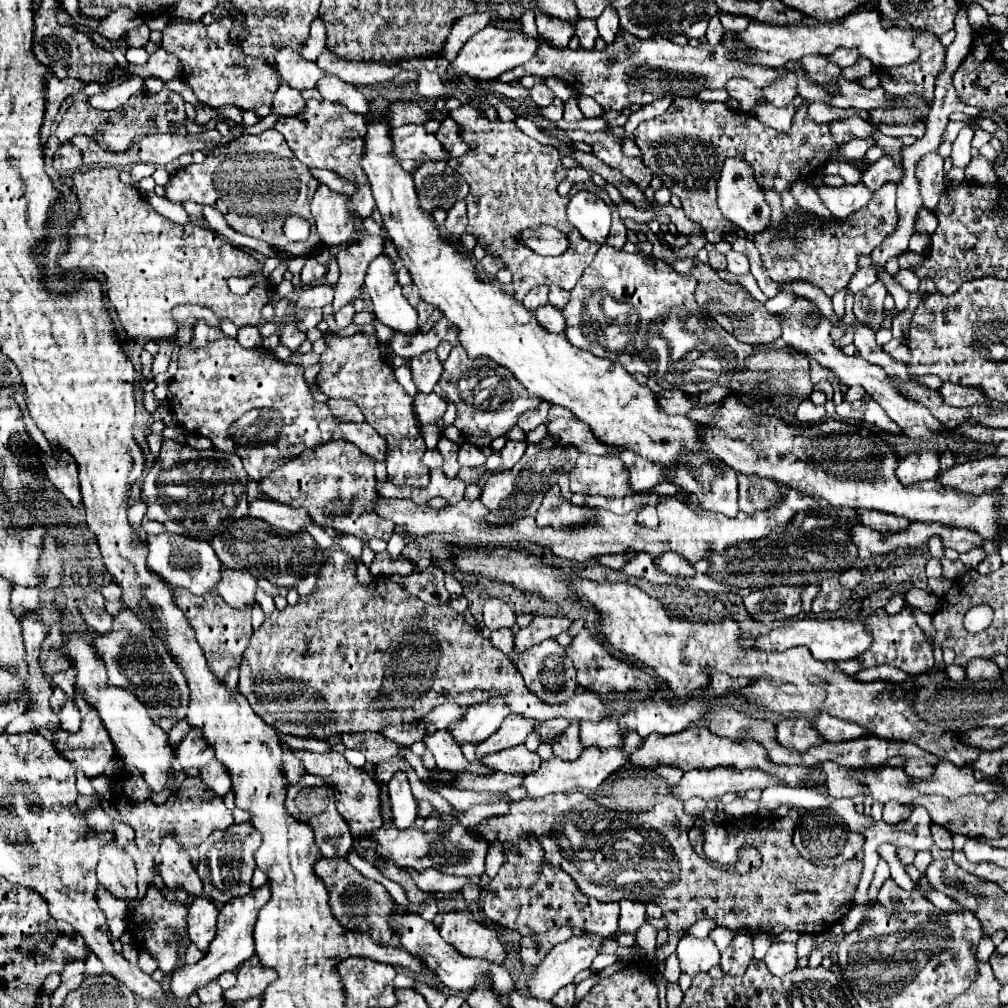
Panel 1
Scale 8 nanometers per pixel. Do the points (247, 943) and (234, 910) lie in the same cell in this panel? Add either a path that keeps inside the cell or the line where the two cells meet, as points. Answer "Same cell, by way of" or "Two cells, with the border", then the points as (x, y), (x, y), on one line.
Same cell, by way of (241, 926)

